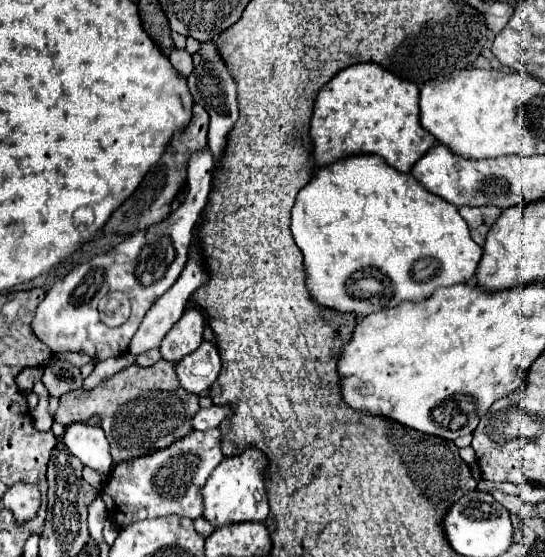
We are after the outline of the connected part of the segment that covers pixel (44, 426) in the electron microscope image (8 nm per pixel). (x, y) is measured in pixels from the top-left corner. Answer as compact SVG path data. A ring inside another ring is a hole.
M40 398L36 410L32 412L32 418L34 418L34 426L42 432L48 432L52 428L52 416L48 412L48 398Z

